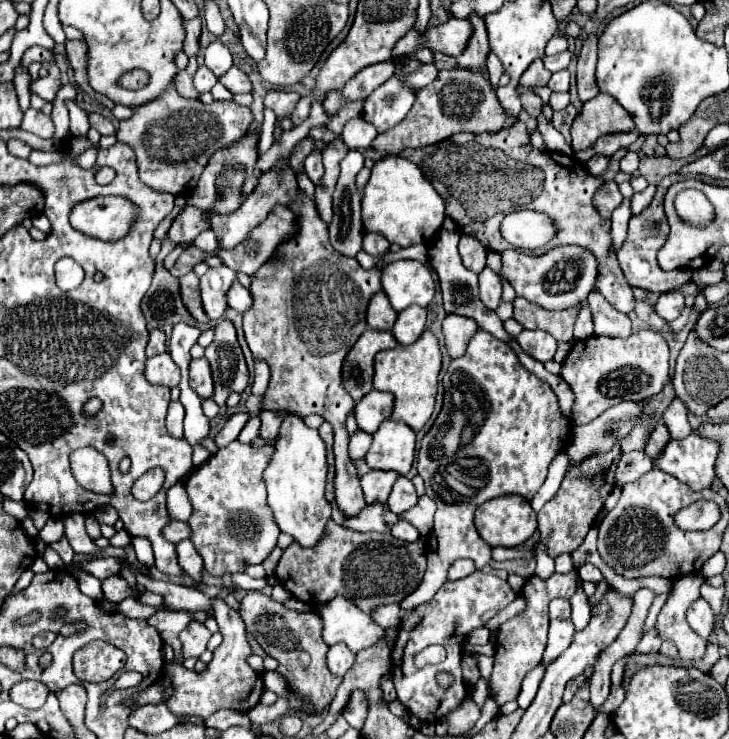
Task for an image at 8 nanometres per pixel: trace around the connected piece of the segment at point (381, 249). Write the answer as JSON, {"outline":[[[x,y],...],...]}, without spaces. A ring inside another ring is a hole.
{"outline":[[[365,234],[363,250],[371,256],[383,256],[389,250],[389,242],[385,242],[385,238],[381,238],[381,234]]]}

